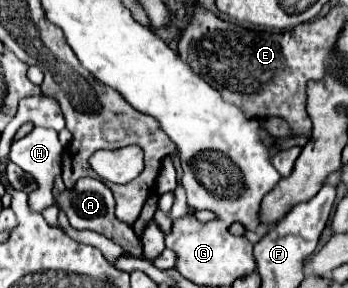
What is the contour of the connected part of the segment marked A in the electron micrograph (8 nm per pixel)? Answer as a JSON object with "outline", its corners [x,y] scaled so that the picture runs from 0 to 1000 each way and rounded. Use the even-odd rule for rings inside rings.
{"outline":[[[227,622],[221,642],[210,656],[187,656],[170,684],[164,684],[164,712],[175,712],[175,726],[193,740],[198,753],[198,774],[216,788],[216,795],[261,795],[261,802],[279,802],[290,816],[302,816],[307,830],[319,830],[325,844],[336,844],[353,878],[376,885],[376,892],[411,892],[411,851],[405,851],[405,830],[388,816],[388,802],[336,767],[330,753],[330,691],[325,691],[325,670],[319,656],[290,628],[290,622]]]}

